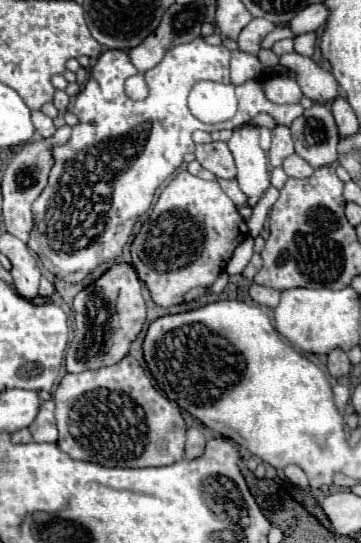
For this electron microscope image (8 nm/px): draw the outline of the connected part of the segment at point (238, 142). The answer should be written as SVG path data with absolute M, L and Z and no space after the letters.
M245 123L235 129L233 137L229 139L229 149L235 157L239 187L243 193L247 193L247 203L255 205L271 185L267 155L259 147L259 127Z

